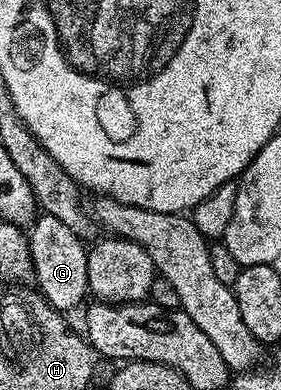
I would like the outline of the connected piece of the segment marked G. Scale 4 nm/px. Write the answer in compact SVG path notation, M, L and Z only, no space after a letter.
M44 214L34 219L27 235L36 291L44 296L56 312L69 314L72 308L80 309L86 303L85 296L90 295L86 241L77 236L75 230L70 230L63 222L59 222L59 218L51 218Z

